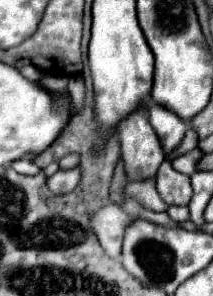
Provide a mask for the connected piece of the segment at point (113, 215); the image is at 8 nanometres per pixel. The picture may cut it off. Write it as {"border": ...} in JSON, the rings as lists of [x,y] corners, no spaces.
{"border":[[[109,204],[105,208],[99,208],[99,212],[95,212],[93,230],[97,230],[99,242],[109,256],[121,258],[123,236],[133,220],[137,220],[137,216],[127,214],[119,204]]]}

